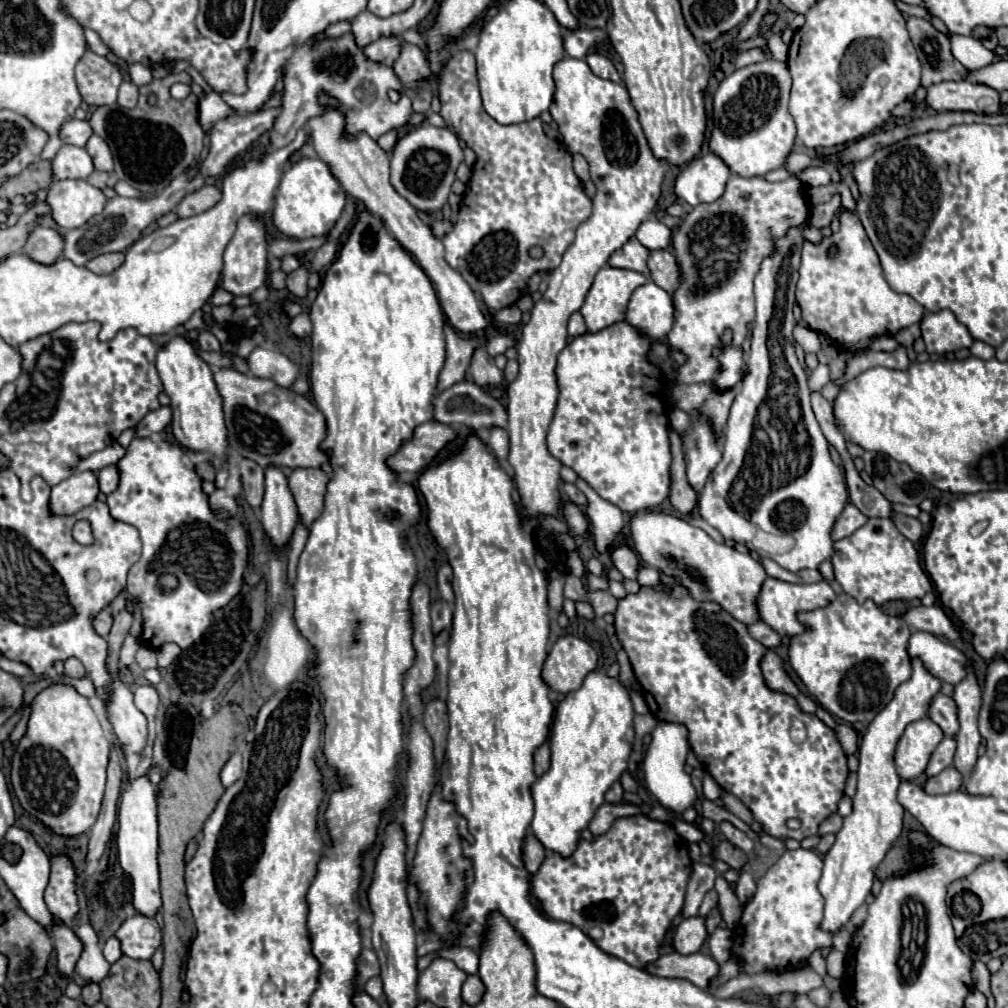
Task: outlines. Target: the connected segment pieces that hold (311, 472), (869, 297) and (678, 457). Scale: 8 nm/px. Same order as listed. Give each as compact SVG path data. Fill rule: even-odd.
M296 468L288 480L298 512L304 524L310 526L324 510L324 494L330 476L322 468Z
M840 210L838 218L838 232L822 238L820 244L804 242L796 300L802 308L802 320L806 320L810 330L830 338L834 348L854 354L866 350L874 336L894 336L902 328L920 322L924 306L908 294L898 294L888 286L878 254L868 240L860 218L848 210ZM832 244L838 246L838 254L834 258L828 256L828 248Z
M670 430L670 442L672 442L670 502L678 512L690 514L696 508L698 494L692 490L692 486L686 480L686 464L684 464L684 456L682 456L682 442L680 442L680 436L674 430Z

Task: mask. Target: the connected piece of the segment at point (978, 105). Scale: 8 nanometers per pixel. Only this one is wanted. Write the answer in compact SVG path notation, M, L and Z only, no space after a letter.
M968 80L940 82L928 88L926 104L938 112L968 110L976 114L996 114L1000 110L1000 92Z

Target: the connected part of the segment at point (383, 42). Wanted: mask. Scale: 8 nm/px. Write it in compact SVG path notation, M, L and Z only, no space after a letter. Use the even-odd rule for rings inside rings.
M380 36L378 40L374 40L374 42L370 42L366 46L366 56L370 60L376 60L376 62L392 66L394 60L400 56L402 42L404 40L400 36Z

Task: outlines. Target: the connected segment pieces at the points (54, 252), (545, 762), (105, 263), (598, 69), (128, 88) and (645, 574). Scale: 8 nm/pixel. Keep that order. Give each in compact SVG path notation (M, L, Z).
M38 226L30 232L28 244L24 246L22 252L32 256L32 260L36 260L40 264L52 264L60 258L62 248L64 248L64 240L56 230Z
M542 744L534 752L534 772L536 772L536 776L542 776L548 768L550 768L550 748L548 748L548 744Z
M110 252L110 254L100 254L92 260L88 260L86 266L96 274L108 274L108 272L114 272L122 262L124 262L122 252Z
M592 52L592 54L588 54L586 56L586 64L590 66L590 70L596 74L596 76L600 76L600 78L608 78L608 80L620 80L620 74L616 72L616 68L614 68L614 64L606 58L606 56L602 56L602 54L598 54L598 52Z
M124 80L118 90L118 104L122 108L134 108L136 102L138 102L138 86L132 84L130 80Z
M640 564L638 568L638 584L640 586L652 586L652 588L660 588L660 576L652 566L644 566Z

